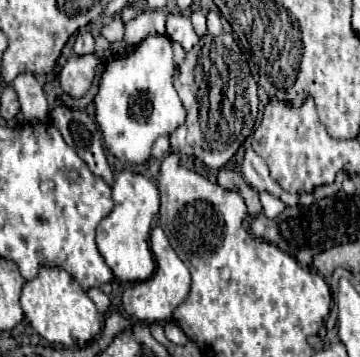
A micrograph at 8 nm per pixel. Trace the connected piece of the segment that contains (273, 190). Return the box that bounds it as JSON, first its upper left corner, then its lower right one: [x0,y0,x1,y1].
[242,149,298,205]

